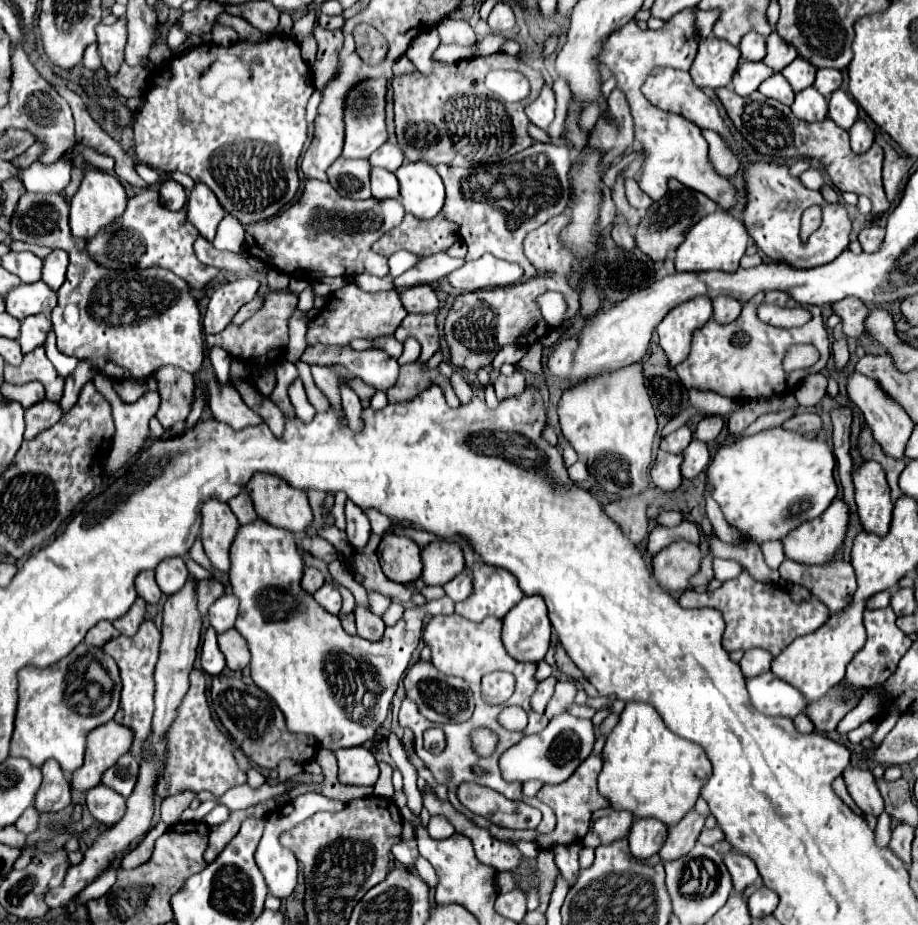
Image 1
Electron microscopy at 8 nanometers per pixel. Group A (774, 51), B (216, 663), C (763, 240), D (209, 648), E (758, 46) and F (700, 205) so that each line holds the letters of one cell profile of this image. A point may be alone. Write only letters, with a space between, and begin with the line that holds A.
A
B D
C
E
F

